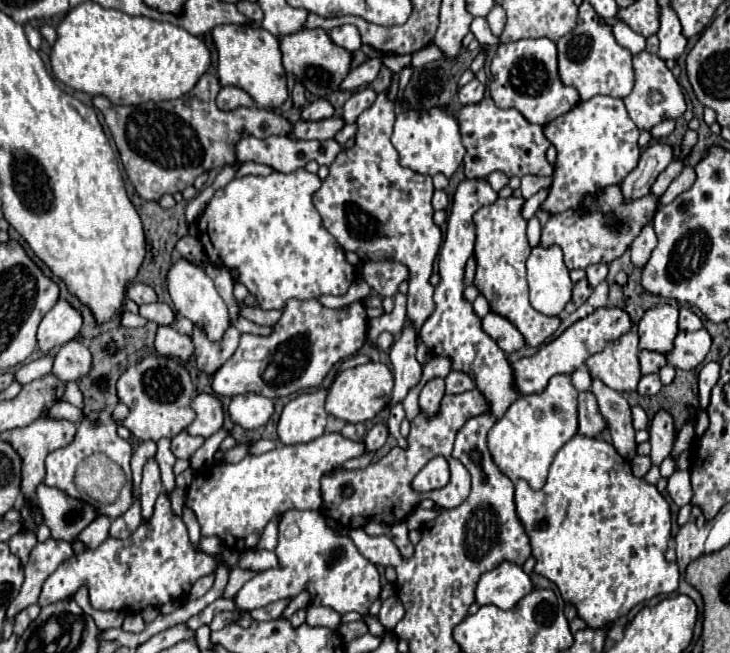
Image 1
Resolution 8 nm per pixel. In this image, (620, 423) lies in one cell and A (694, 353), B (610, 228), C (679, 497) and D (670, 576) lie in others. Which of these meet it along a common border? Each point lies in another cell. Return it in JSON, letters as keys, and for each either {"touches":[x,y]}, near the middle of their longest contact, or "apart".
{"A":"apart","B":"apart","C":"apart","D":{"touches":[618,453]}}

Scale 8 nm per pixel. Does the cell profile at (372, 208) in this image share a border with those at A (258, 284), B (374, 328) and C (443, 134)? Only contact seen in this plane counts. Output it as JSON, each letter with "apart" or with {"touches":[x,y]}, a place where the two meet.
{"A":{"touches":[322,221]},"B":{"touches":[405,308]},"C":{"touches":[398,153]}}

